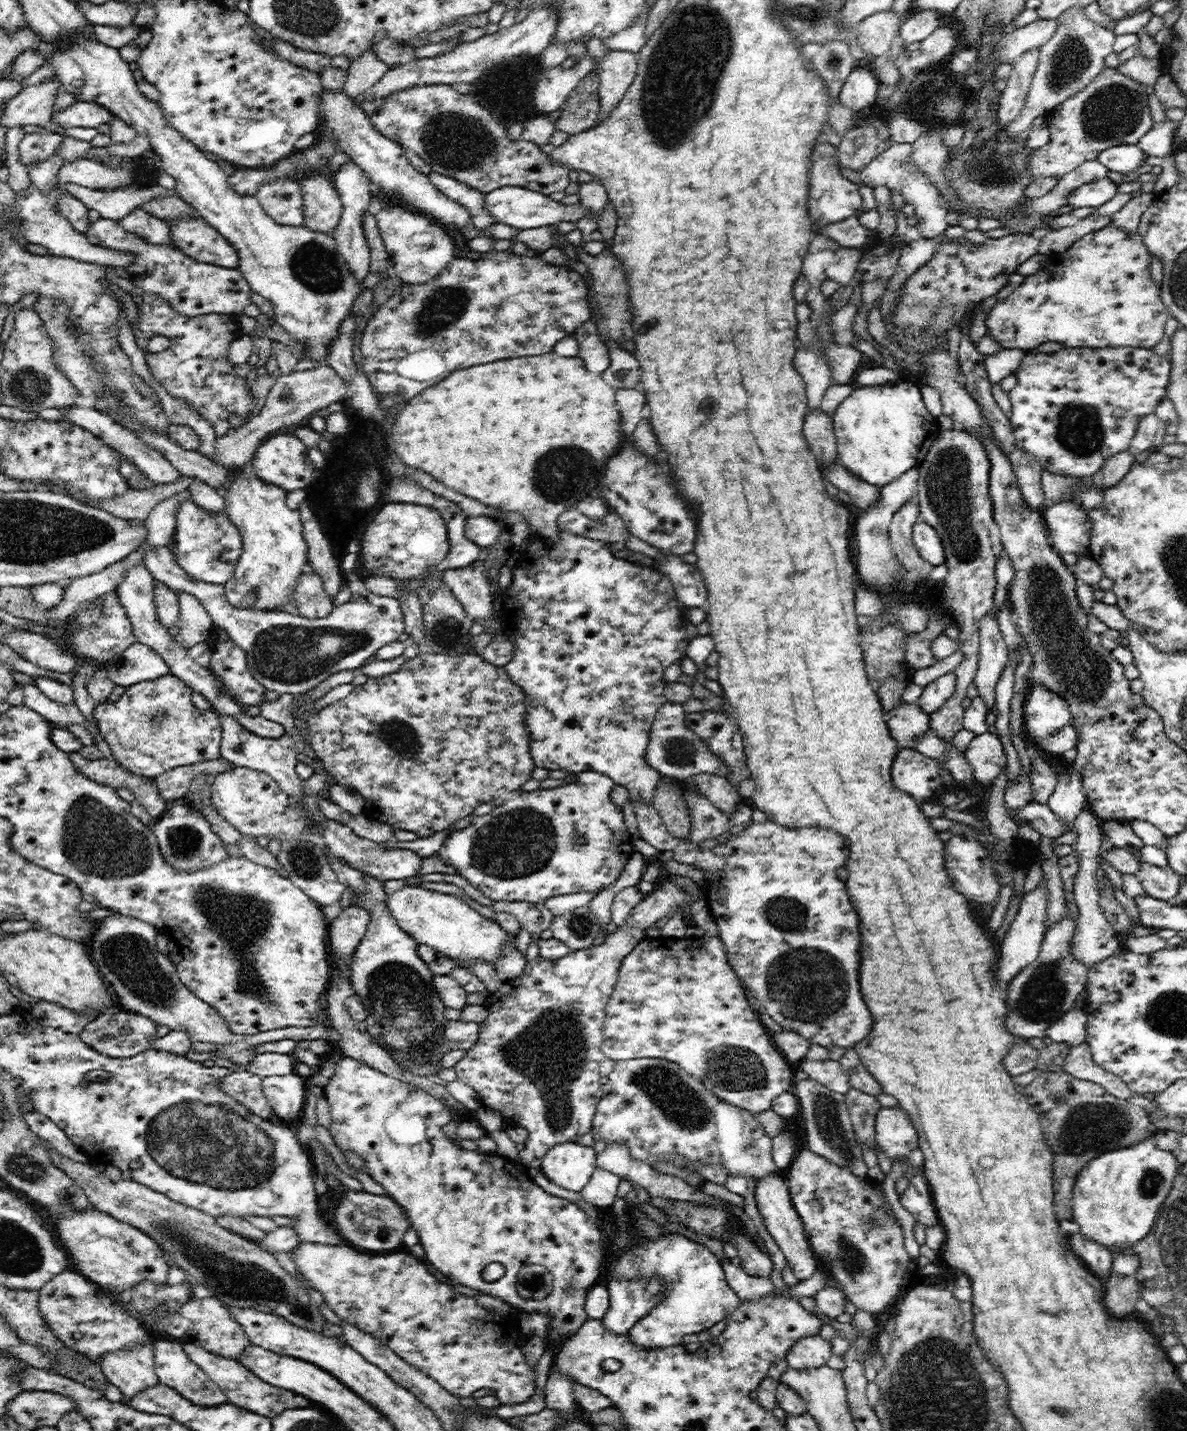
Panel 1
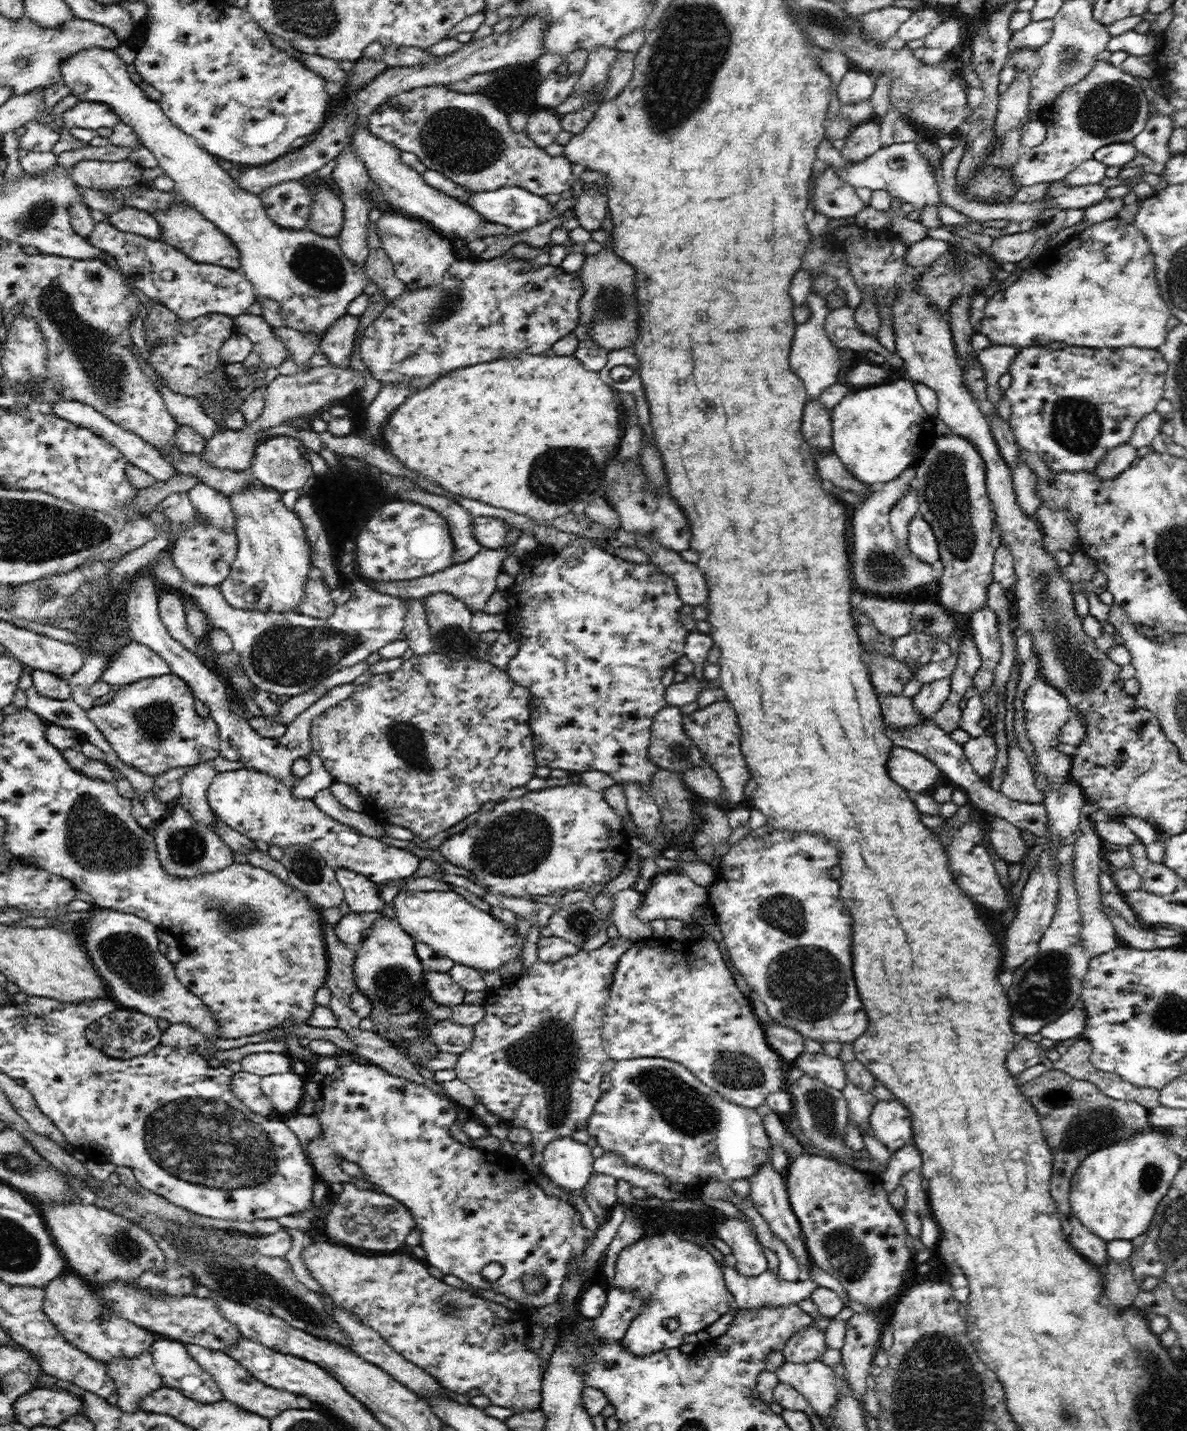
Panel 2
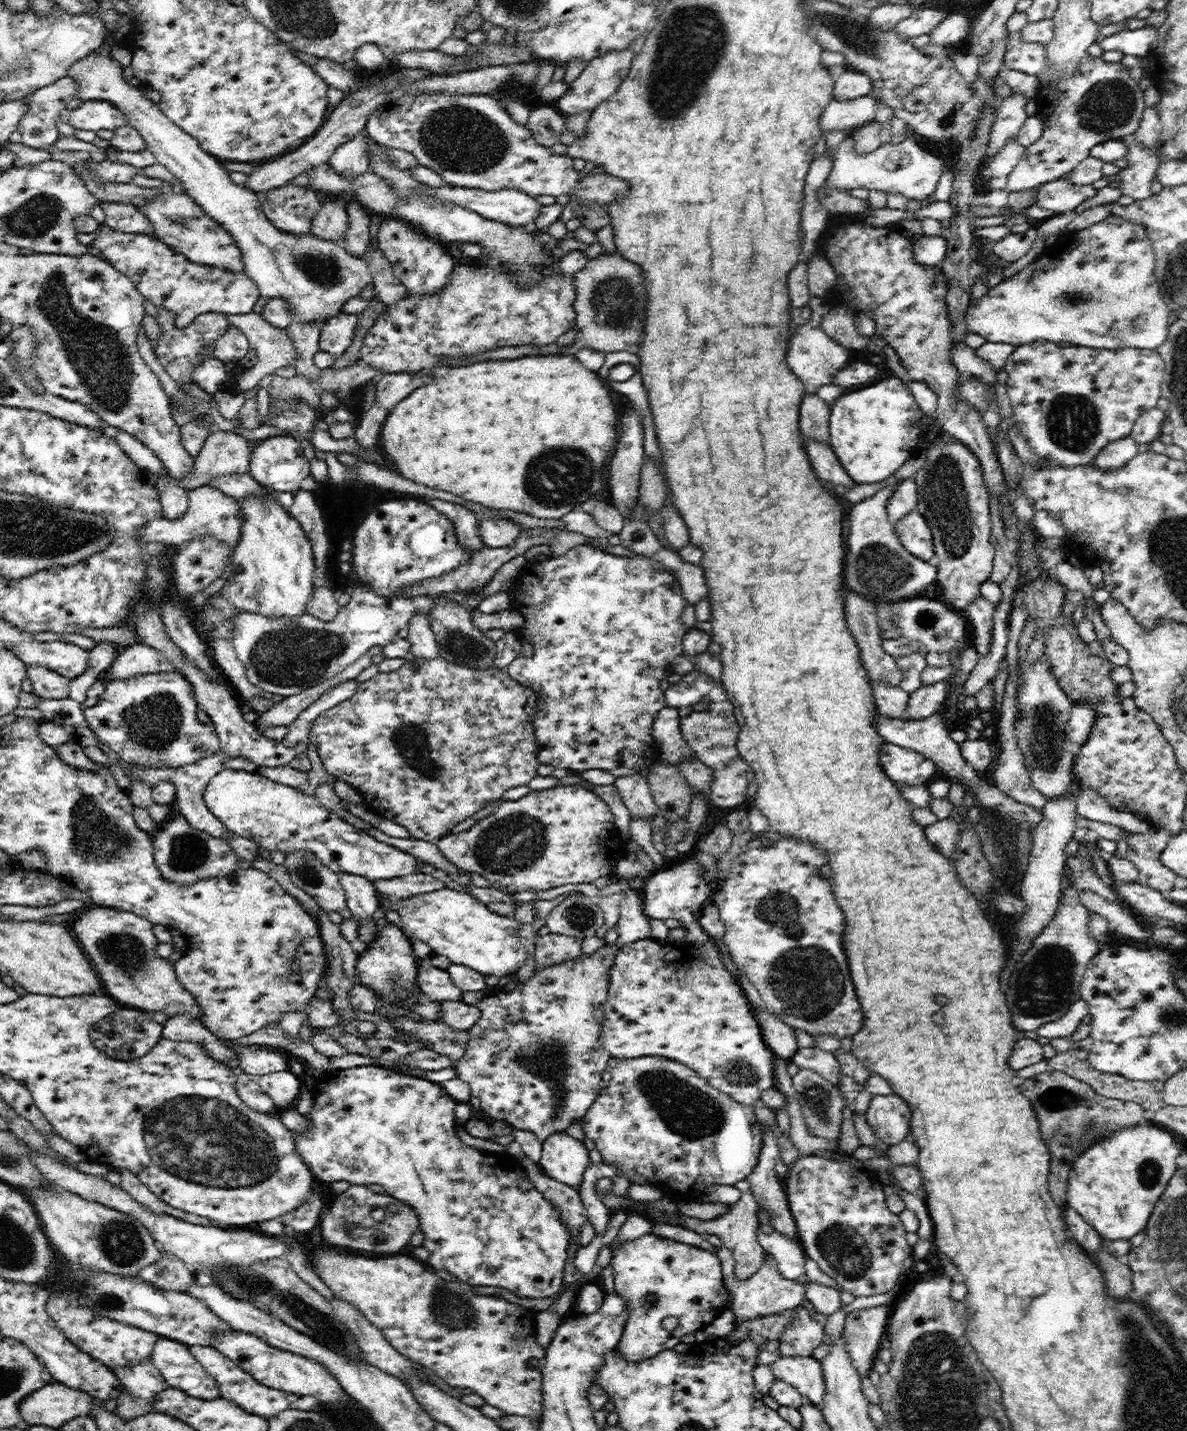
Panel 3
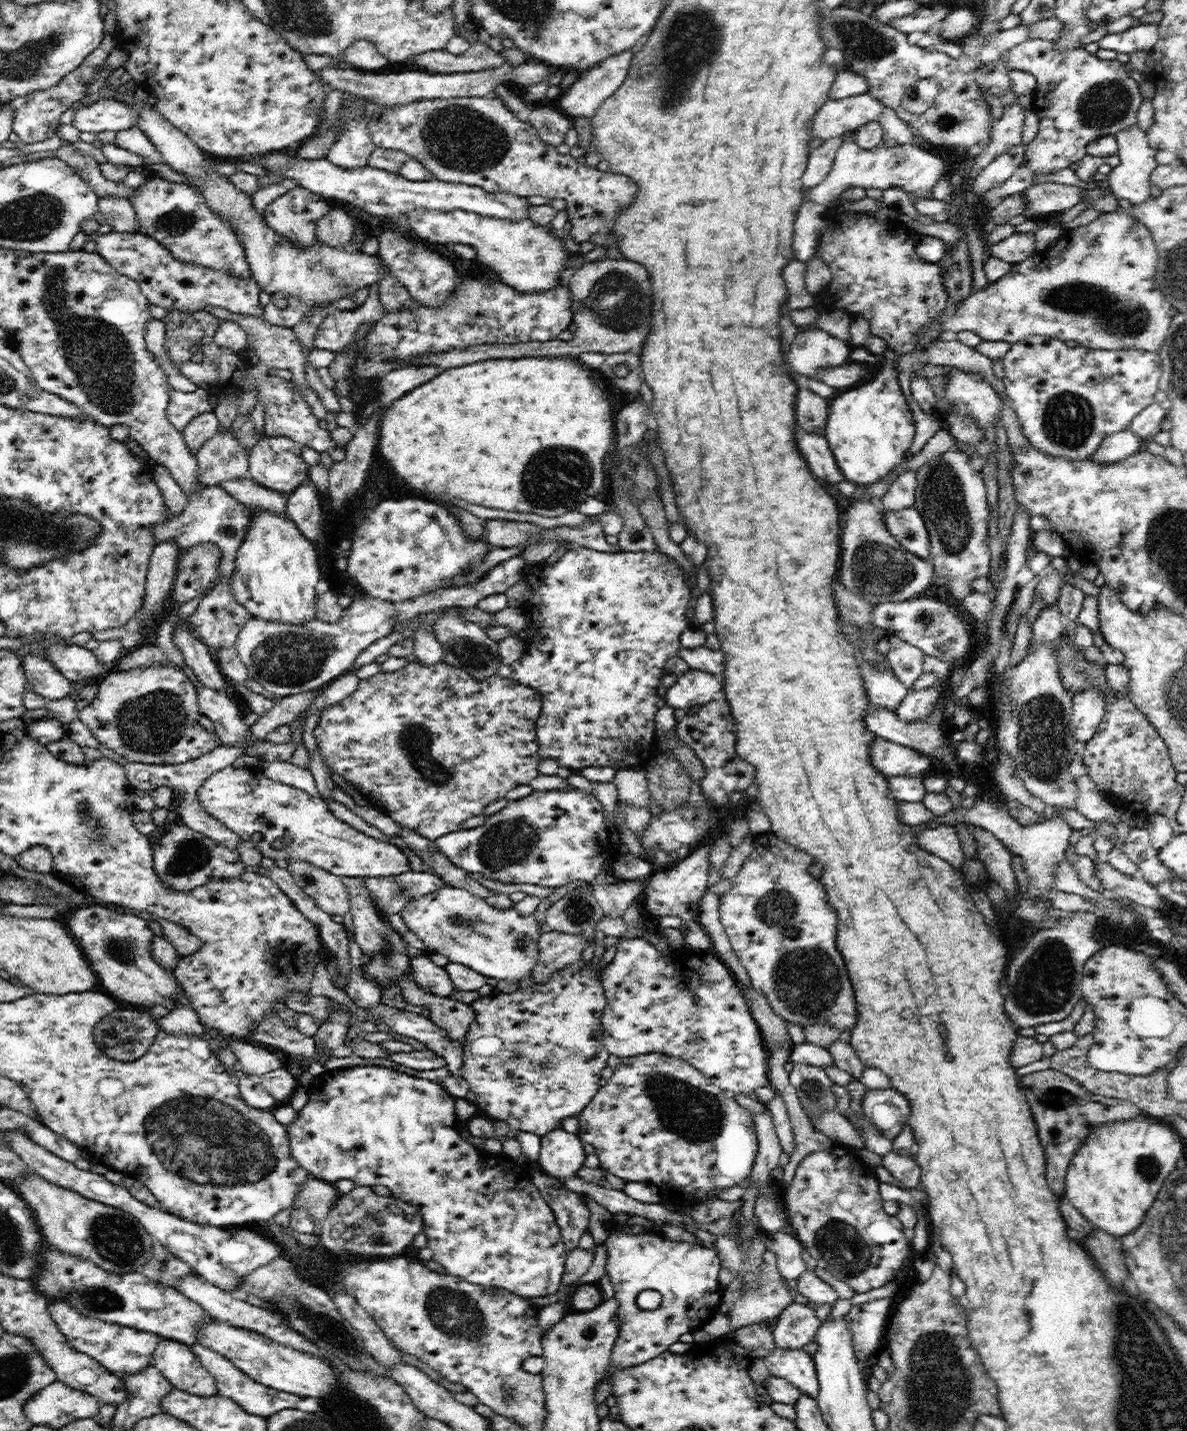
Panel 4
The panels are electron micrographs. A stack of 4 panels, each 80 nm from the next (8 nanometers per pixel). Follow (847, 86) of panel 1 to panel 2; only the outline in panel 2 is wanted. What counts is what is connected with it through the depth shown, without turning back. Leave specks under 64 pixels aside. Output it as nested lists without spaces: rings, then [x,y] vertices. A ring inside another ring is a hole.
[[[851,69],[840,81],[837,94],[843,106],[860,106],[870,101],[876,88],[875,74],[869,70]]]

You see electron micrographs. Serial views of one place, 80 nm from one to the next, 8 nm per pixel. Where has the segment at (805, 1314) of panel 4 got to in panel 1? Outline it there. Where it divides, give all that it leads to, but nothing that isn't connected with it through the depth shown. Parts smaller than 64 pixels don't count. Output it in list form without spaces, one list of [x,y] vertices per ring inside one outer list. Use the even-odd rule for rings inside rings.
[[[821,1337],[808,1338],[795,1346],[794,1350],[788,1354],[786,1361],[789,1368],[797,1371],[822,1369],[828,1367],[833,1354],[832,1349],[831,1342]]]

